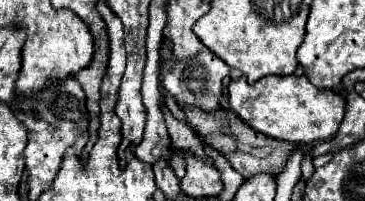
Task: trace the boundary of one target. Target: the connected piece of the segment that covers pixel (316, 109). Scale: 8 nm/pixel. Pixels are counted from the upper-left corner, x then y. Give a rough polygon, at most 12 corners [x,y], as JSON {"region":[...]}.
{"region":[[246,76],[230,108],[294,144],[338,132],[346,102],[306,76]]}

